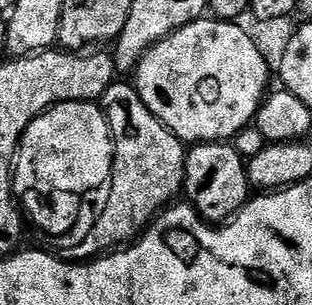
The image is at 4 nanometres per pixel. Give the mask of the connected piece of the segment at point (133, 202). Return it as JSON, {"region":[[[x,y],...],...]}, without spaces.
{"region":[[[115,81],[105,90],[103,96],[103,110],[109,128],[113,134],[113,176],[109,179],[105,208],[97,219],[97,224],[85,235],[85,240],[77,247],[76,258],[89,261],[102,253],[112,252],[122,245],[138,238],[141,232],[153,222],[155,216],[170,202],[173,194],[182,190],[185,182],[185,153],[186,144],[178,139],[172,131],[168,131],[157,118],[143,105],[136,86],[129,87],[121,81]]]}

